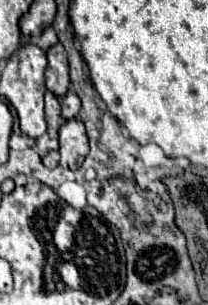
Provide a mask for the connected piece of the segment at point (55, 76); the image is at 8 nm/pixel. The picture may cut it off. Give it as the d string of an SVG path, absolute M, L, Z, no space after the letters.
M57 43L51 49L47 49L47 59L49 59L49 67L45 71L45 87L55 97L63 97L69 89L69 65L63 45Z

